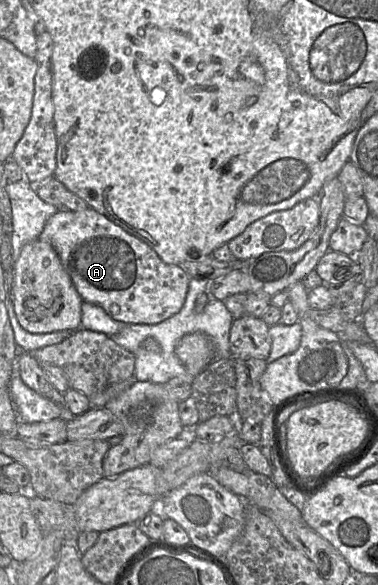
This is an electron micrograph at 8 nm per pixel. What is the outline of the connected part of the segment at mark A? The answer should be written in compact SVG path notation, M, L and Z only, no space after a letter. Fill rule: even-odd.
M90 207L79 211L58 210L47 220L44 229L38 239L50 243L52 247L55 249L64 269L69 274L83 302L88 302L102 307L105 310L105 312L116 321L131 324L158 324L166 320L167 318L171 317L172 315L178 313L185 302L190 277L188 276L187 272L183 269L183 267L163 262L157 255L157 253L149 245L147 245L145 242L138 239L137 237L129 234L120 226L114 224L112 221L106 218L106 216Z

